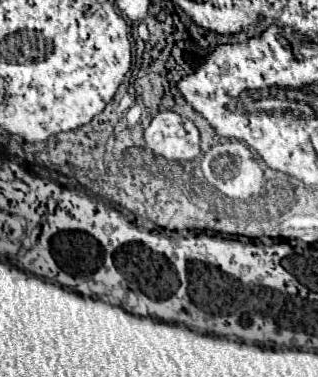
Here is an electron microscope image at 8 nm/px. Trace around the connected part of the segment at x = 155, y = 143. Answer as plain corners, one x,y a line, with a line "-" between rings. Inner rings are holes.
160,111
144,131
144,139
156,155
172,161
188,161
200,153
196,125
174,111

